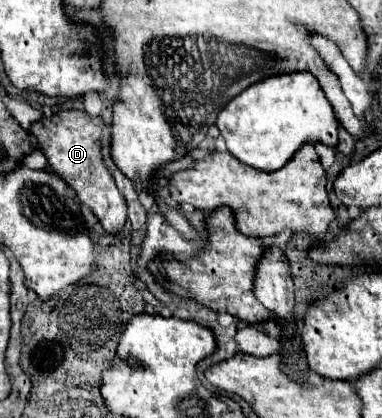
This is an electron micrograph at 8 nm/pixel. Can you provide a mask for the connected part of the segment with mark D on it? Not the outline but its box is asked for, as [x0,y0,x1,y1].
[31,110,127,234]

